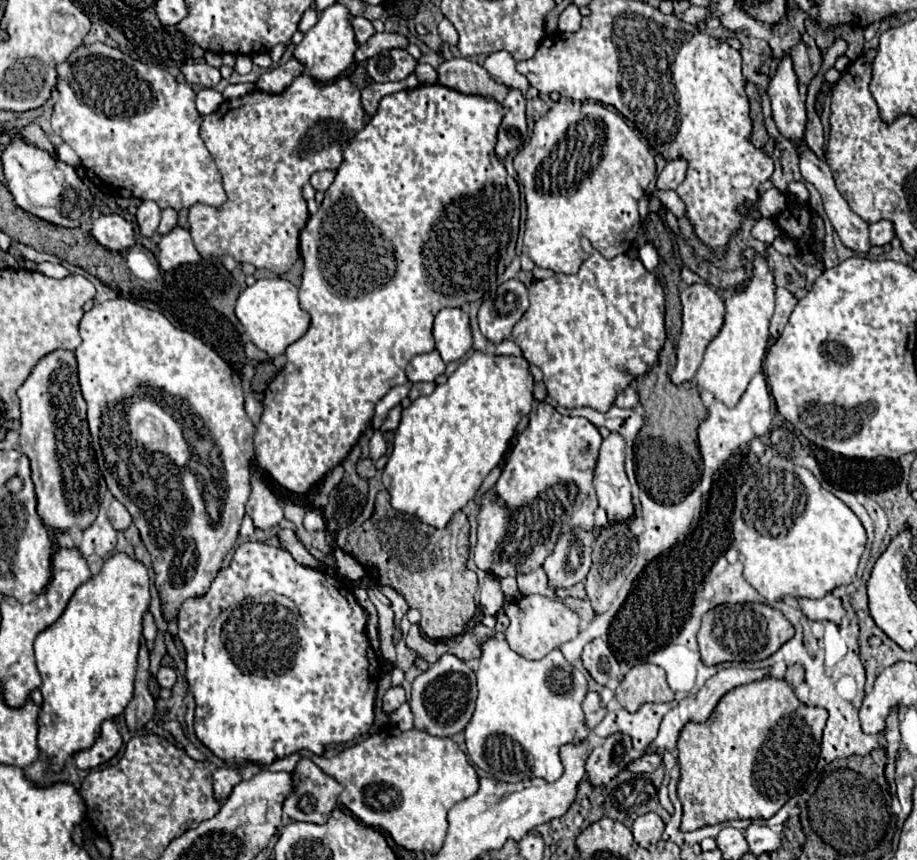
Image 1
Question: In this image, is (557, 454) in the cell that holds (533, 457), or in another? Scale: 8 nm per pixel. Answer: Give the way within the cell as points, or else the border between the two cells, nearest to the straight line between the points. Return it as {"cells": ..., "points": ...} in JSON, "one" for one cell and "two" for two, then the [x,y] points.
{"cells":"one","points":[[545,455]]}

